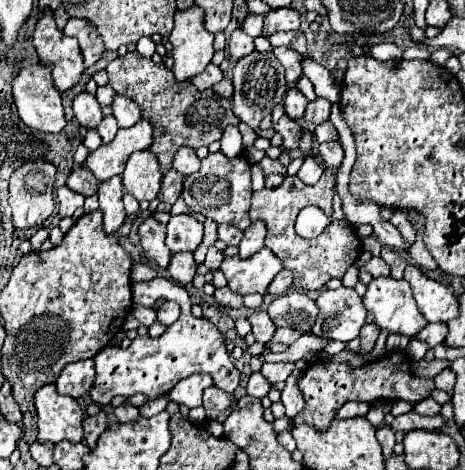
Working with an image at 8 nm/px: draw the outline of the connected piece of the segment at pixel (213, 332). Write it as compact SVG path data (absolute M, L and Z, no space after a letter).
M155 277L145 283L132 285L133 303L152 308L156 301L161 299L173 299L181 305L181 317L167 327L167 331L161 337L135 337L133 343L127 349L121 347L105 347L95 357L95 369L97 379L91 389L91 399L97 405L107 405L115 395L131 397L135 393L143 393L149 401L167 395L173 385L177 385L181 379L193 375L193 373L207 373L213 377L215 387L233 393L239 385L239 371L233 367L229 353L225 349L223 335L219 329L203 319L195 317L191 313L191 299L185 287L177 285L171 279Z

